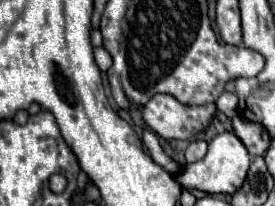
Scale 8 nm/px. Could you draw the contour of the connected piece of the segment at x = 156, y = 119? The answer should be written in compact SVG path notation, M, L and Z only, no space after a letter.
M153 95L143 107L143 121L163 139L193 139L201 129L207 129L215 117L215 105L189 107L173 95Z

